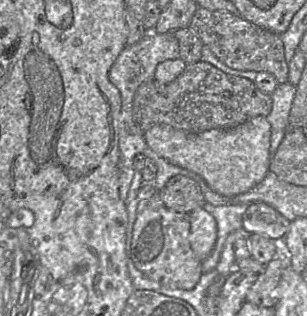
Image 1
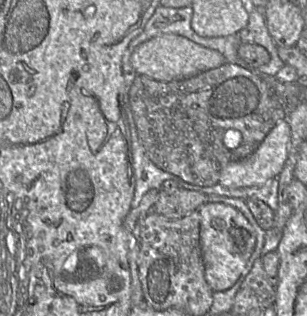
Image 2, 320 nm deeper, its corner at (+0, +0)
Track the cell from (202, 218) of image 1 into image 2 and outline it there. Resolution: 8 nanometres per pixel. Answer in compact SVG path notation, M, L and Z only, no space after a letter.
M208 202L198 210L200 215L200 247L204 276L213 292L231 288L241 275L256 245L256 233L245 216L236 208Z

